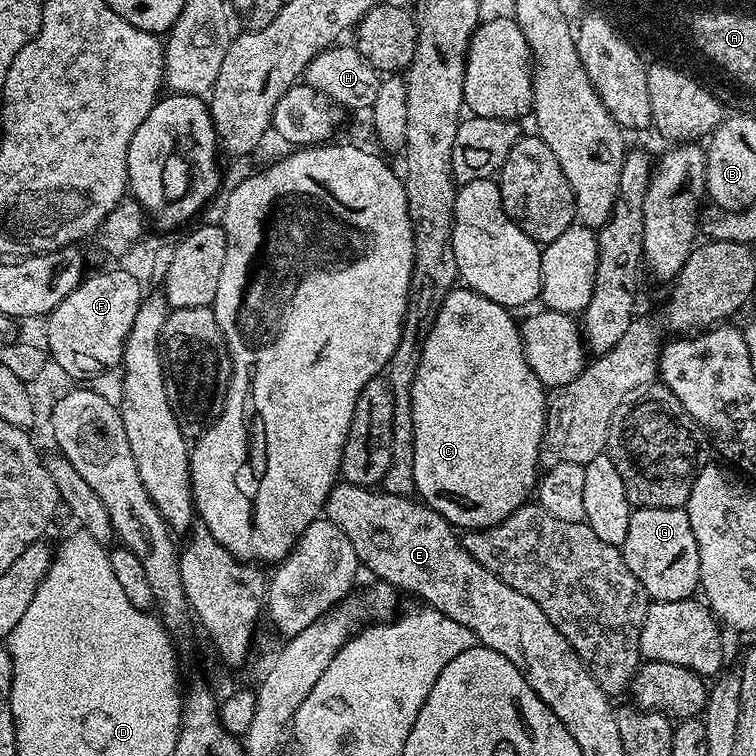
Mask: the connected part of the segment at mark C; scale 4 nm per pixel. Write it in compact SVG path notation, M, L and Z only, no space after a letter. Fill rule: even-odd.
M457 286L446 294L422 346L422 362L414 374L415 495L457 530L489 528L529 503L538 484L540 439L544 433L546 389L530 370L520 326L509 309L490 302L470 287Z

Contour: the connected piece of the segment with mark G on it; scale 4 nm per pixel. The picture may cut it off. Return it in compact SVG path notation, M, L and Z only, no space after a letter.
M636 508L630 518L630 530L626 530L622 551L626 566L630 566L630 574L638 578L649 601L678 602L697 595L700 588L698 542L694 538L694 530L690 530L690 518L684 508Z

